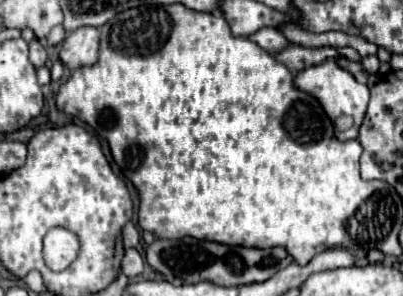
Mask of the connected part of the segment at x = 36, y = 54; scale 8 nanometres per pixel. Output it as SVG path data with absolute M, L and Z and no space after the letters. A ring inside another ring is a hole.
M33 39L31 43L29 43L29 61L39 69L39 67L43 67L45 65L45 61L47 61L47 51L45 51L45 47L37 41L37 39Z

